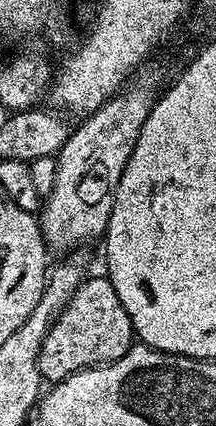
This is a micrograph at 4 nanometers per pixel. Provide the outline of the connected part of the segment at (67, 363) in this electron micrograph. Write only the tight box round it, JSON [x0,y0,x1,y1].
[40,277,133,384]

